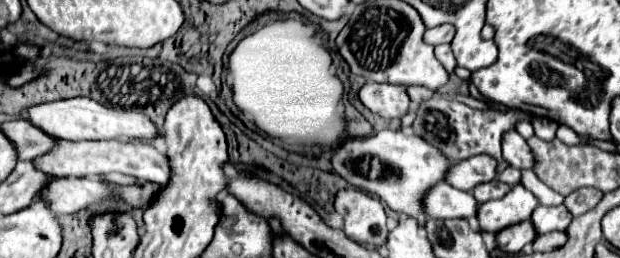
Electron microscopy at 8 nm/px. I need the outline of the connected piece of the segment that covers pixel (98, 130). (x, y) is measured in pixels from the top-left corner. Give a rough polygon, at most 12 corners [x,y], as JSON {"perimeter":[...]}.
{"perimeter":[[87,97],[31,105],[23,119],[59,139],[159,135],[135,111]]}

